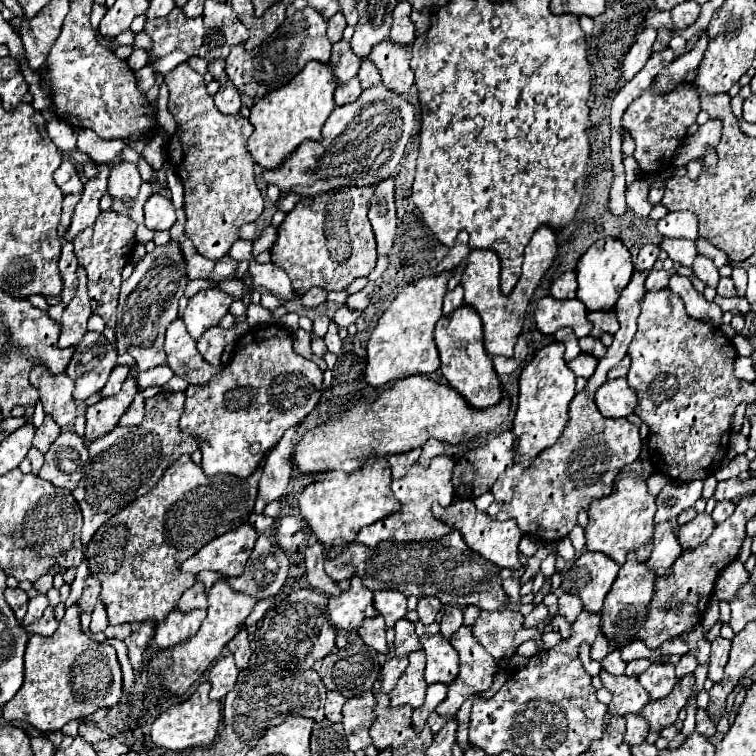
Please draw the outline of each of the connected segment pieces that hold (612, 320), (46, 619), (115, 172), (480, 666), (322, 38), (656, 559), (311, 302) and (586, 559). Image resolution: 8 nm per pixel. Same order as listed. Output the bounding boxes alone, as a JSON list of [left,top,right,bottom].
[[587,311,619,339],[25,607,57,637],[109,163,141,199],[435,625,497,717],[227,7,331,99],[647,523,681,577],[300,287,327,307],[561,551,619,613]]

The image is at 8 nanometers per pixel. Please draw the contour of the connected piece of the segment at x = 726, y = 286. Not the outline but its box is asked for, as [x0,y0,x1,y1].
[717,277,735,297]

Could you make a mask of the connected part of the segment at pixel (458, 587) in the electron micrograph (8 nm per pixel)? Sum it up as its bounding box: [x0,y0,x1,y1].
[325,531,509,611]

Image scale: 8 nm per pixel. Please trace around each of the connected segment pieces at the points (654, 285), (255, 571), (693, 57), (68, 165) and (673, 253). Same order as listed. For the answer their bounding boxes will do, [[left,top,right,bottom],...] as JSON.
[[645,269,669,291],[229,535,287,599],[653,31,709,93],[55,159,83,195],[661,239,697,267]]

